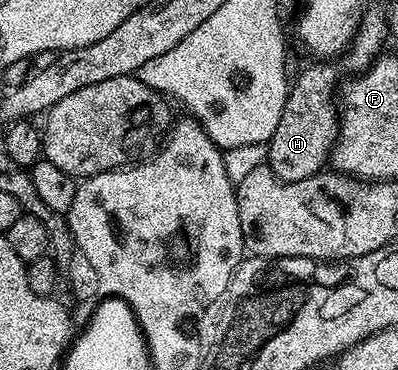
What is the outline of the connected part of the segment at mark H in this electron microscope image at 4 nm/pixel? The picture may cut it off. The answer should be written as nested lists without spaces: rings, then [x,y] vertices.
[[[315,62],[292,81],[285,110],[268,140],[266,165],[281,181],[301,181],[322,171],[339,132],[338,109],[334,94],[341,76],[331,62]]]

